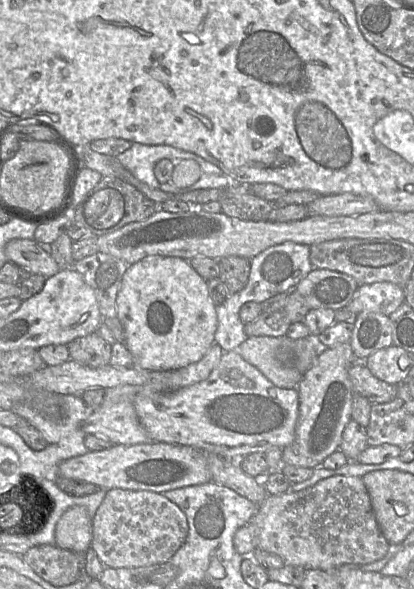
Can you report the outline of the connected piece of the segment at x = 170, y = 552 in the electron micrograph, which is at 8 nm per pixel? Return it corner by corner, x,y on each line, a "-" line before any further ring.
110,489
92,518
93,549
105,567
143,567
171,560
188,535
185,513
162,493

